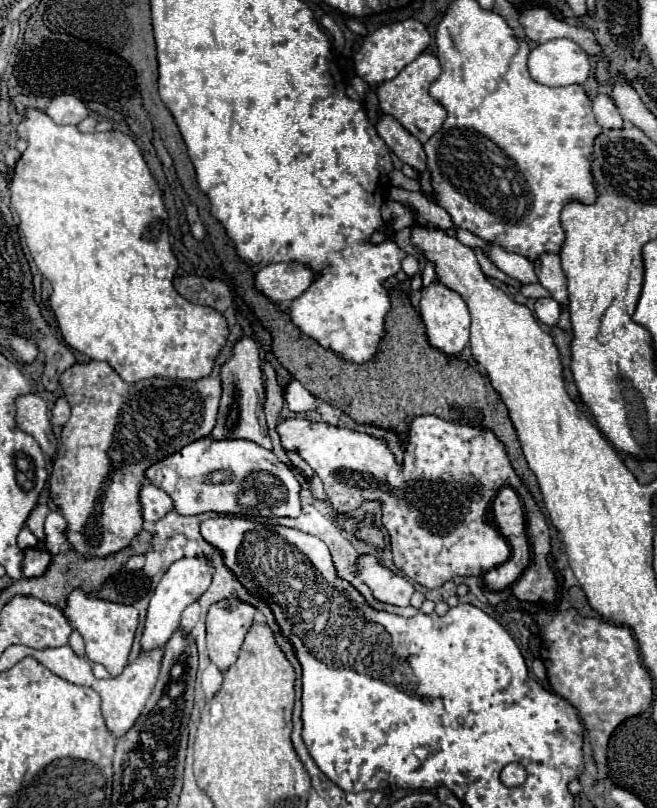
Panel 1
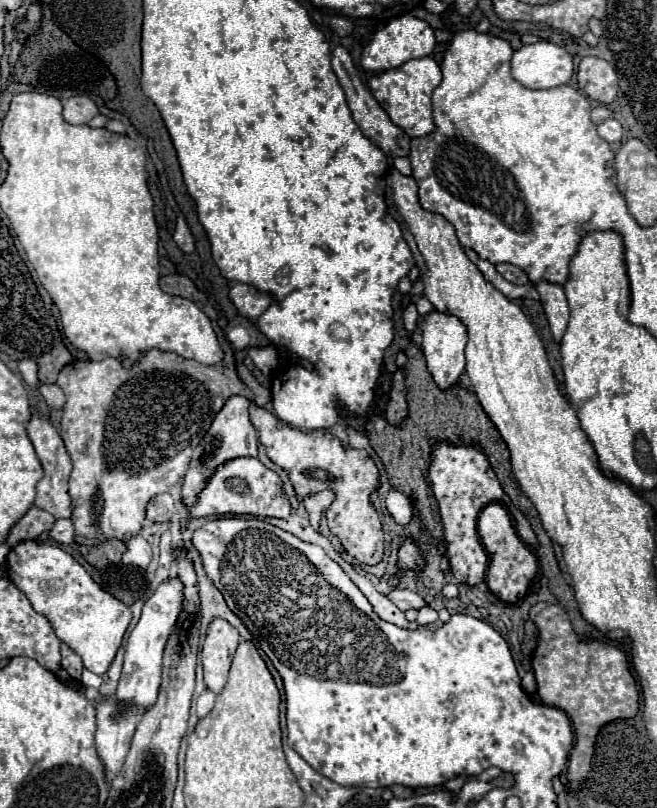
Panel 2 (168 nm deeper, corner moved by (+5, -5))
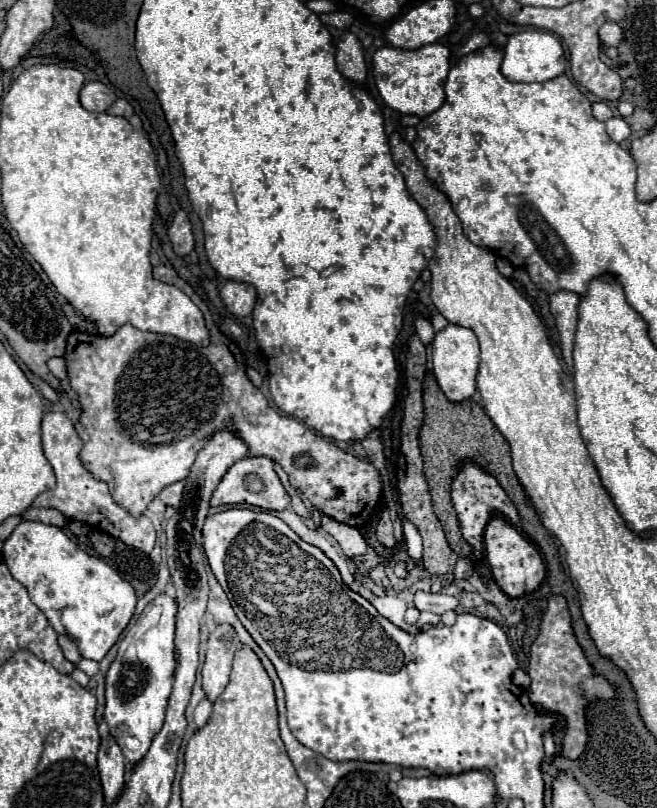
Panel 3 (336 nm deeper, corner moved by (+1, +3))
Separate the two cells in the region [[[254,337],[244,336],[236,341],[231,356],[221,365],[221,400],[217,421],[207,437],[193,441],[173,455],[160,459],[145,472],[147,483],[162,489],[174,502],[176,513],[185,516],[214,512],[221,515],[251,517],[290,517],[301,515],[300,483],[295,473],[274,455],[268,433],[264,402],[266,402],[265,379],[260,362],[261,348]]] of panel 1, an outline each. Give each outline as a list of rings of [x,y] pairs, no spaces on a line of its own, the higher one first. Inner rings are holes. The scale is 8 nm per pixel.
[[[244,336],[236,341],[231,356],[221,365],[221,400],[215,427],[209,437],[219,439],[247,439],[264,449],[273,450],[268,433],[264,402],[266,402],[265,379],[260,362],[261,348],[254,337]]]
[[[201,437],[173,455],[160,459],[145,472],[147,483],[162,489],[174,502],[176,513],[185,516],[214,512],[251,517],[290,517],[301,515],[300,483],[295,473],[278,460],[273,450],[247,439]]]

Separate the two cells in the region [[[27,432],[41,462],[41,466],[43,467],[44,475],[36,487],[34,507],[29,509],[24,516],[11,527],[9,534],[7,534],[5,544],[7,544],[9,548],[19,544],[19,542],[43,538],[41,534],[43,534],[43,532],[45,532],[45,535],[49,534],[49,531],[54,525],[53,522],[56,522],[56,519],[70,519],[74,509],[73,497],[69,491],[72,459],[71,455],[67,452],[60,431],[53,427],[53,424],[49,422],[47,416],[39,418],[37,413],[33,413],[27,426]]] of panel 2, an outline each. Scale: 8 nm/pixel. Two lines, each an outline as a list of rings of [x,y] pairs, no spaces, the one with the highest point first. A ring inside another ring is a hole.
[[[33,413],[27,426],[27,432],[44,470],[44,475],[36,487],[34,508],[41,508],[41,510],[51,513],[55,519],[70,519],[74,509],[73,497],[69,491],[72,459],[67,452],[62,435],[49,422],[47,416],[39,418],[37,413]]]
[[[32,507],[11,527],[5,544],[12,548],[19,542],[41,539],[43,532],[45,535],[49,534],[54,525],[53,522],[56,522],[56,519],[51,513],[41,510],[41,508]]]

